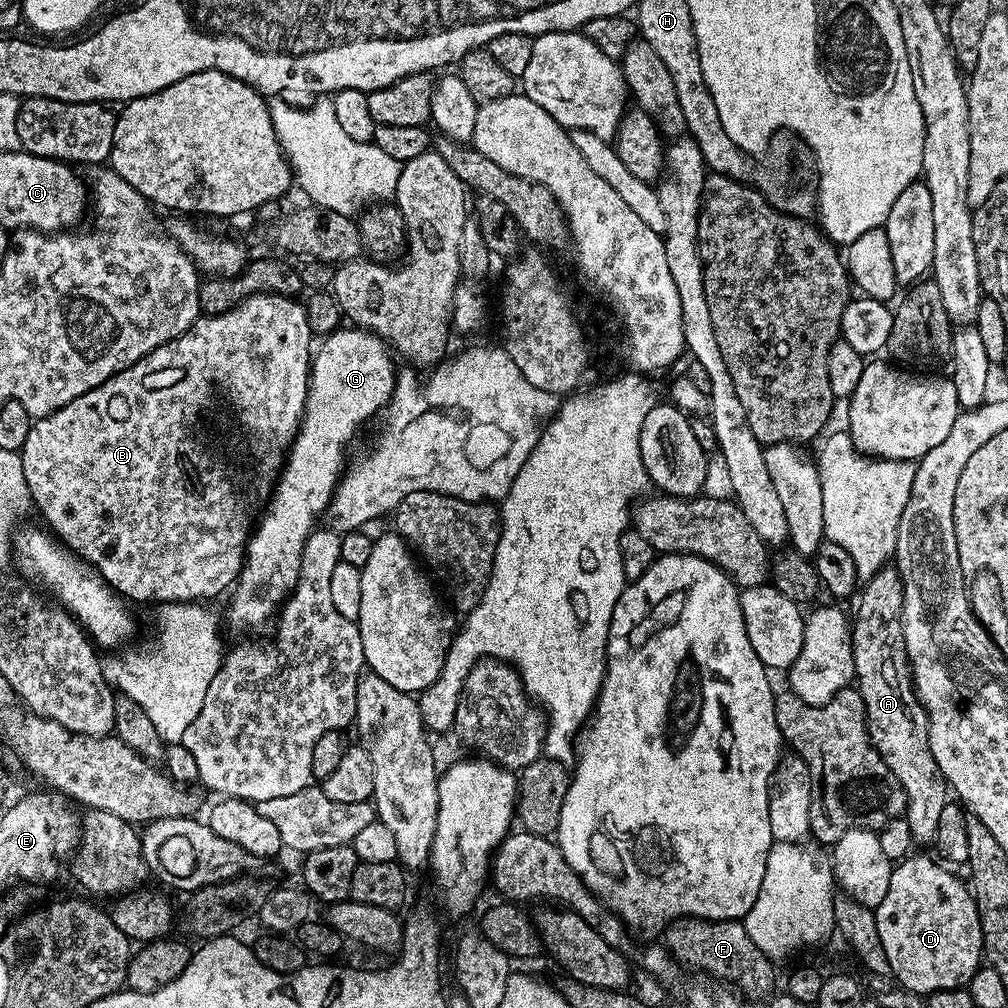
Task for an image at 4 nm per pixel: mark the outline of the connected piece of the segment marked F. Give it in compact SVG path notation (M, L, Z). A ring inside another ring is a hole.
M682 916L667 925L663 936L668 951L677 964L685 969L701 968L704 971L701 973L717 981L727 982L749 997L769 995L767 992L772 988L773 961L762 950L758 950L758 946L754 946L741 921L700 920L697 916Z

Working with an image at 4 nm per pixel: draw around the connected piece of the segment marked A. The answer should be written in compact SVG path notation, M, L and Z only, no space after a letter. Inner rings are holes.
M885 566L879 572L875 572L863 588L859 593L861 596L860 605L856 608L856 620L854 616L850 627L852 629L852 657L856 671L854 680L858 685L858 691L866 710L868 736L878 750L882 762L890 766L894 778L898 778L906 794L908 801L903 818L909 824L913 841L917 845L928 846L934 838L934 830L938 830L942 809L950 803L950 789L942 770L938 770L938 762L934 762L934 754L930 750L928 741L928 715L924 705L916 696L916 688L912 684L912 670L908 666L904 641L904 583L895 566Z

